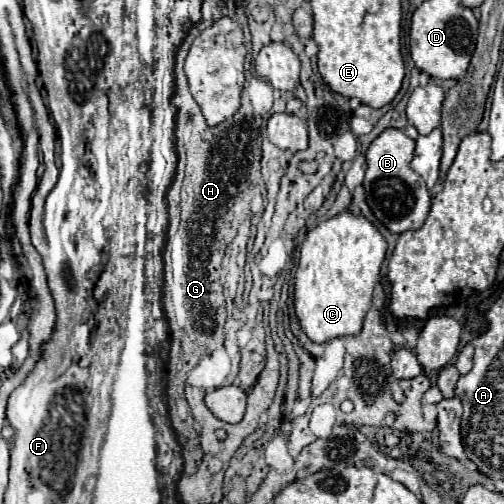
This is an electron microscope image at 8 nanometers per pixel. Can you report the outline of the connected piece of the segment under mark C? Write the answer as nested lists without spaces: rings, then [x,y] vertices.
[[[341,211],[307,231],[295,271],[295,313],[311,341],[323,343],[361,331],[385,253],[387,241],[377,225],[351,211]]]

